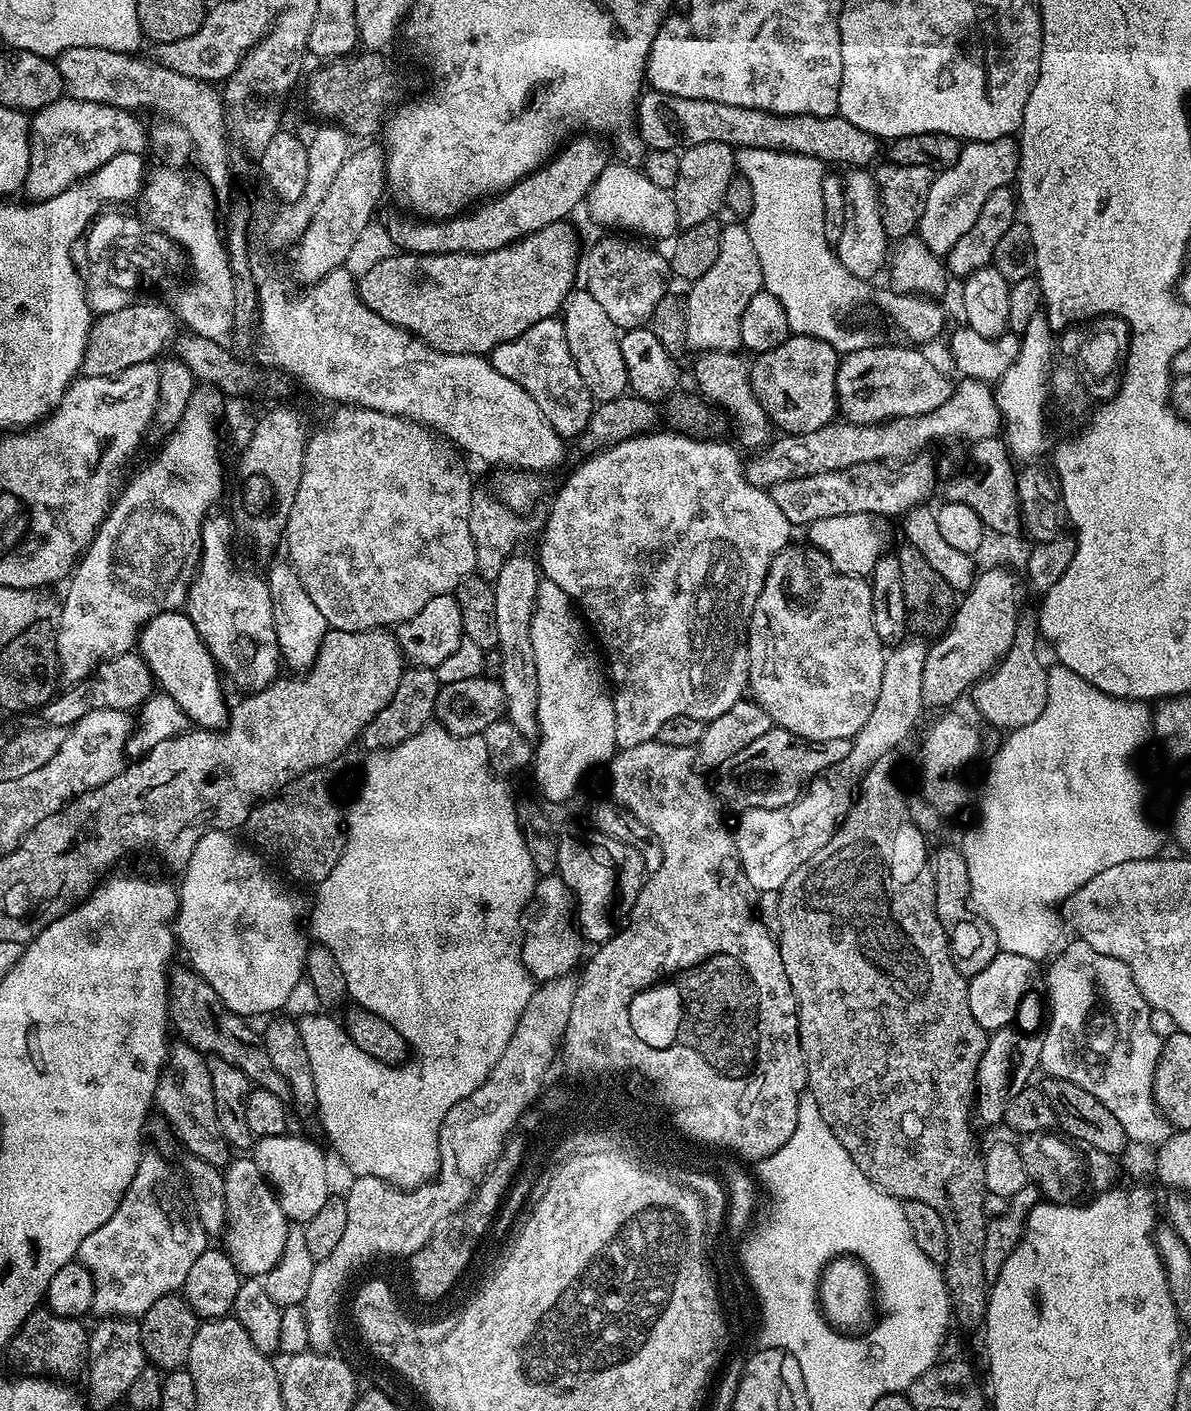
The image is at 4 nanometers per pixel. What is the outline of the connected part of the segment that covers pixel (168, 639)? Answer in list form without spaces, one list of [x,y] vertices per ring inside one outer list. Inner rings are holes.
[[[187,611],[162,612],[149,618],[139,633],[138,651],[146,666],[150,666],[159,691],[172,696],[196,728],[219,730],[227,724],[230,704],[224,701],[221,671],[206,642],[194,630]]]

